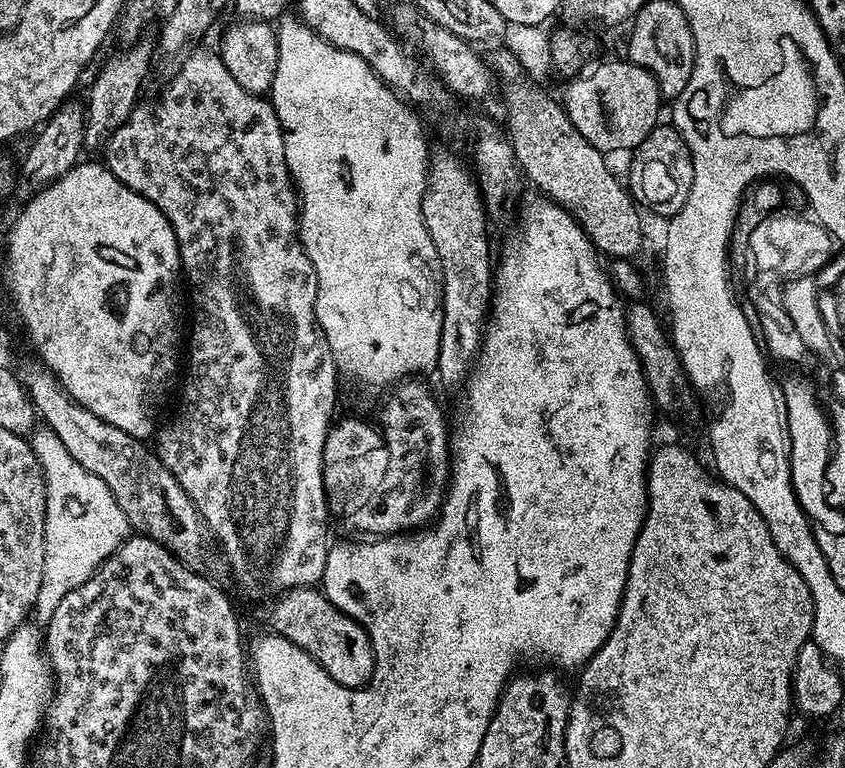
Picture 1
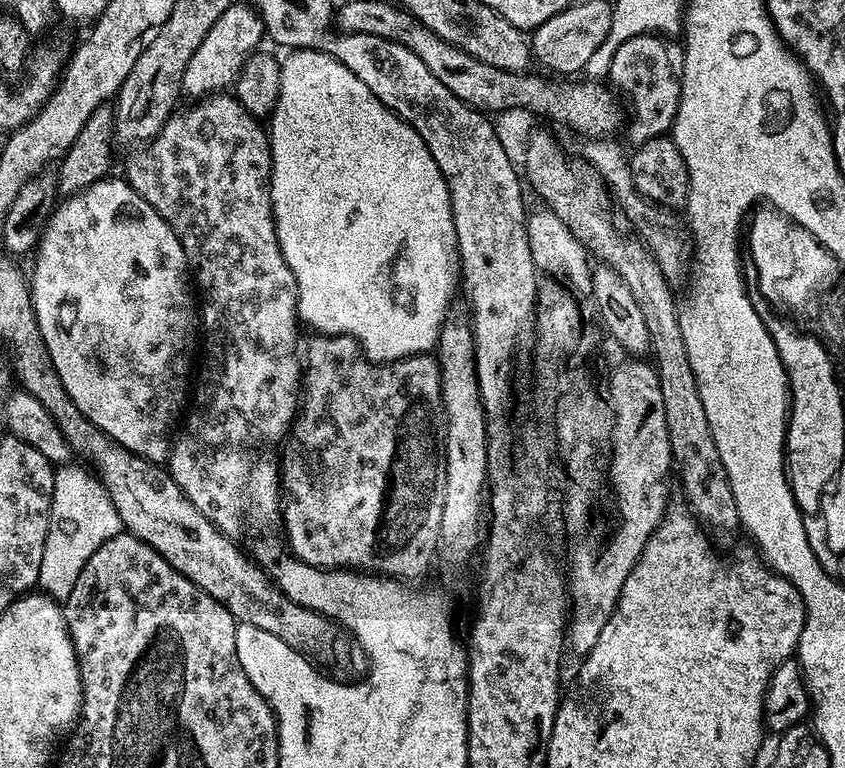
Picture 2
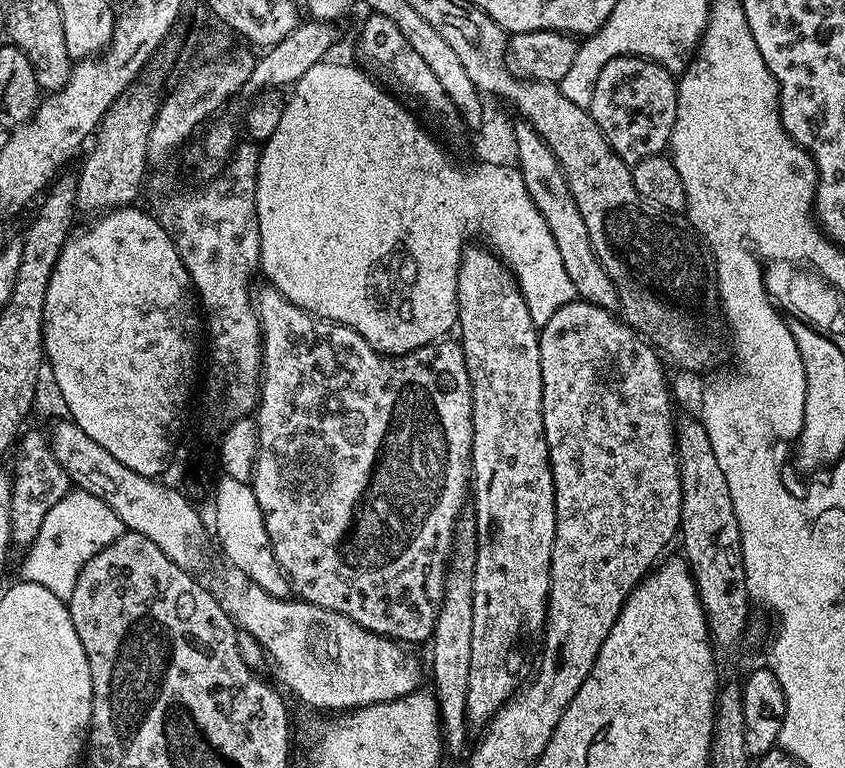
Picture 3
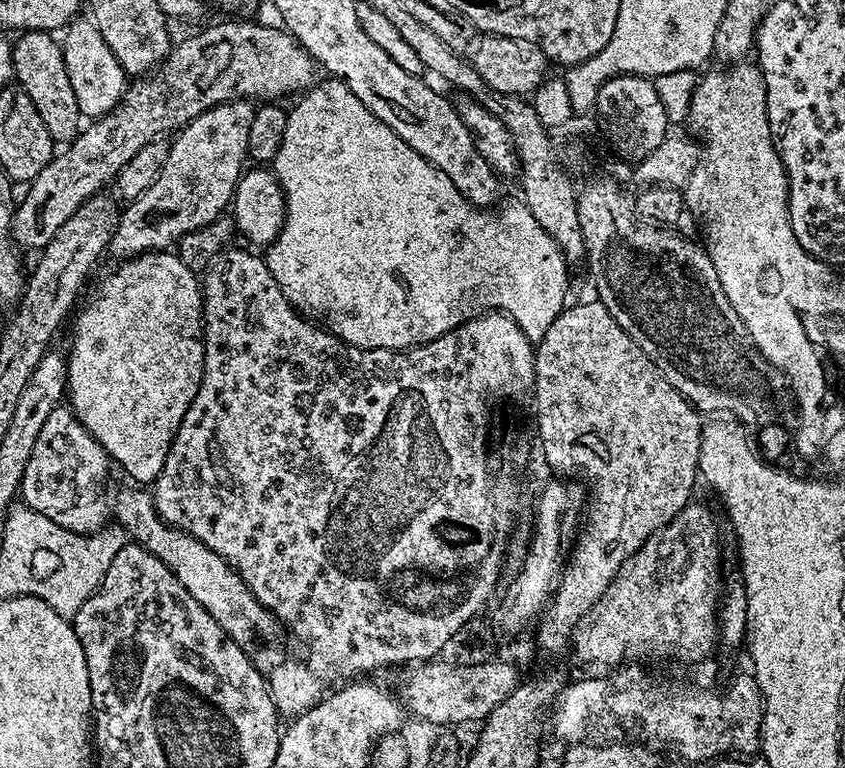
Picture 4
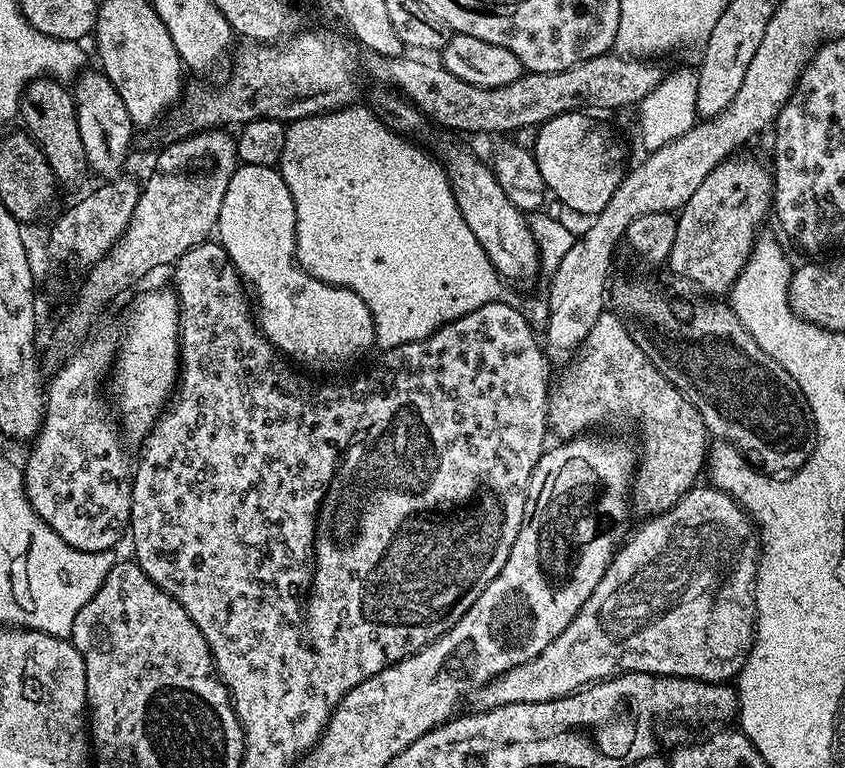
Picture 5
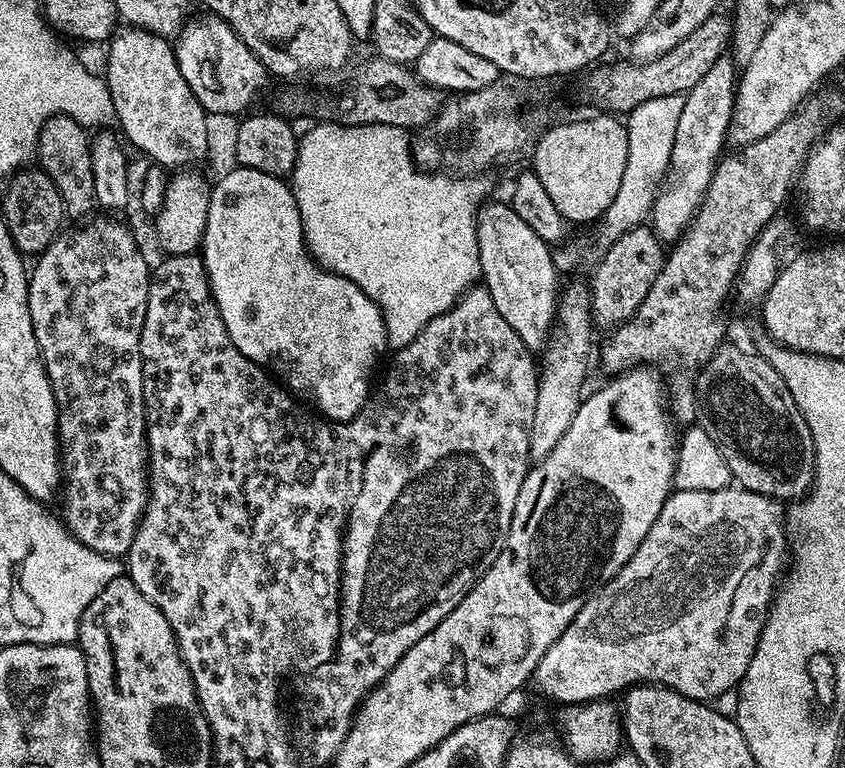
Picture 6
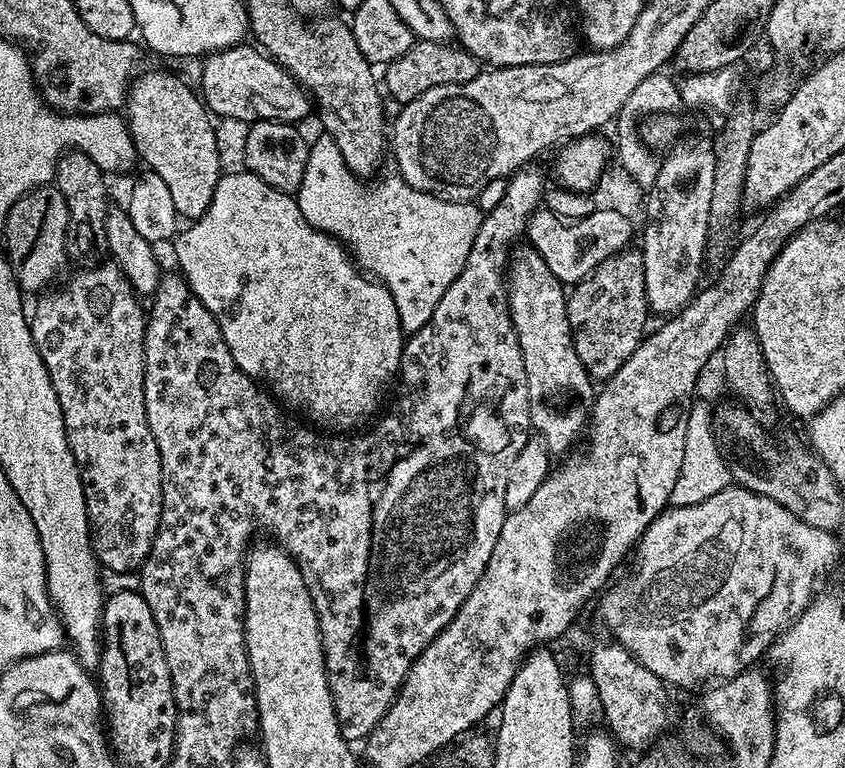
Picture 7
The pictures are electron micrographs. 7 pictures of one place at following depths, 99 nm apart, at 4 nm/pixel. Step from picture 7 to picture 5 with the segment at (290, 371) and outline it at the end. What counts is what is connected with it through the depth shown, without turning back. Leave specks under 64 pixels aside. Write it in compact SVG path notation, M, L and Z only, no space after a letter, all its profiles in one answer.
M240 164L226 186L215 235L245 285L256 291L254 316L264 337L289 361L308 364L312 352L356 356L376 344L366 302L348 288L316 280L296 263L294 198L273 166Z

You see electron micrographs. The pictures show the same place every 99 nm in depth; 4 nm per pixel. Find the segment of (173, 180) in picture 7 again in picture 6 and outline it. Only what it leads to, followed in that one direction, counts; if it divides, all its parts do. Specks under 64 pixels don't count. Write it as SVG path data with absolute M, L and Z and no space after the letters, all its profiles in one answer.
M131 26L121 27L106 47L106 79L114 120L117 125L120 123L123 139L145 152L153 165L165 170L199 165L196 163L208 152L210 116L198 98L194 98L190 86L186 86L186 78L182 78L182 70L178 70L175 47L163 36Z

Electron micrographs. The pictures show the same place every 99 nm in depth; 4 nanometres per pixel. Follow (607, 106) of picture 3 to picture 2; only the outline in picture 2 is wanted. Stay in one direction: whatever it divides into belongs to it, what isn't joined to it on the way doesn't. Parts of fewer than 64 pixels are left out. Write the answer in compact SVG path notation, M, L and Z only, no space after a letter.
M656 34L642 35L630 38L615 51L607 79L610 81L611 87L623 97L626 104L626 99L628 99L628 104L632 107L632 125L628 128L628 136L633 140L633 145L645 144L646 141L653 140L655 136L665 135L671 129L673 122L676 120L683 77L684 45L679 39L661 38Z

